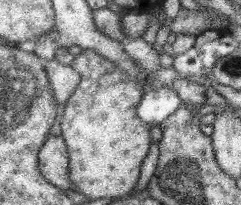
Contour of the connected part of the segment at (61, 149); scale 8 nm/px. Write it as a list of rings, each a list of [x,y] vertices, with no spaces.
[[[53,135],[46,138],[42,151],[38,153],[38,167],[42,167],[42,175],[54,183],[54,187],[68,189],[68,165],[66,159],[65,140],[60,135]]]

